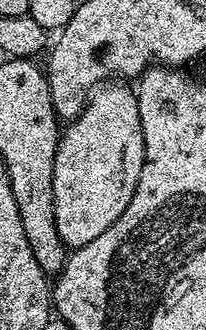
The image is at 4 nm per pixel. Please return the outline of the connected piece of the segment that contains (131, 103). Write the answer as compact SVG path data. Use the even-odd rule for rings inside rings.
M105 82L99 85L89 95L79 116L71 121L60 134L58 148L54 154L54 222L58 226L58 234L62 238L62 242L72 250L86 246L86 242L94 242L94 238L98 238L98 234L103 234L107 228L114 226L114 222L118 222L122 210L126 210L126 206L130 206L130 198L134 198L134 190L138 186L138 178L142 174L142 162L144 161L142 118L138 114L138 102L136 101L135 91L131 87L127 88L124 84L127 83Z

